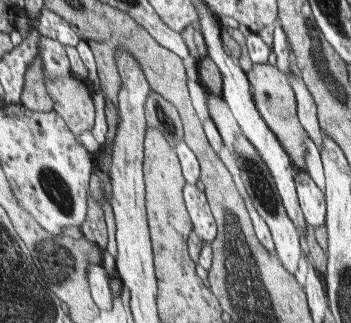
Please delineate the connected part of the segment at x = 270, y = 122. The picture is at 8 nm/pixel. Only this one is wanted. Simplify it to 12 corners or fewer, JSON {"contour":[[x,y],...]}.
{"contour":[[269,63],[245,73],[261,118],[303,171],[306,131],[286,74]]}

